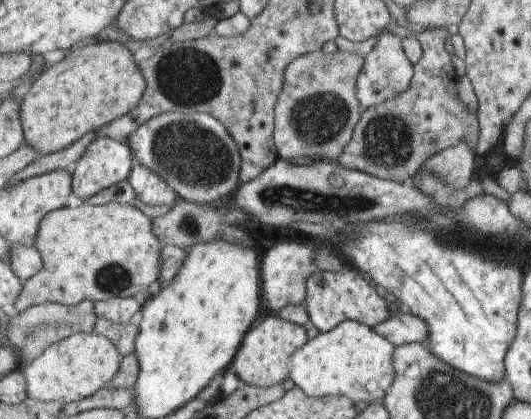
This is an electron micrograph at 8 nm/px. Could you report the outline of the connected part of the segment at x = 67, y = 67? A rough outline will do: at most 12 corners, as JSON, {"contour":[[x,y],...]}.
{"contour":[[88,43],[22,97],[38,159],[140,107],[122,43]]}

